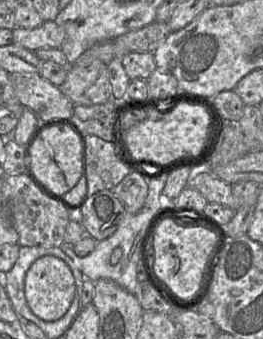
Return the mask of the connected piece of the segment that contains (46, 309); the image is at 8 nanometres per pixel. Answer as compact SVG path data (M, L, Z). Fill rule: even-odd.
M45 255L37 259L25 277L25 298L34 315L44 321L57 321L69 310L76 292L76 283L70 267L60 258Z

